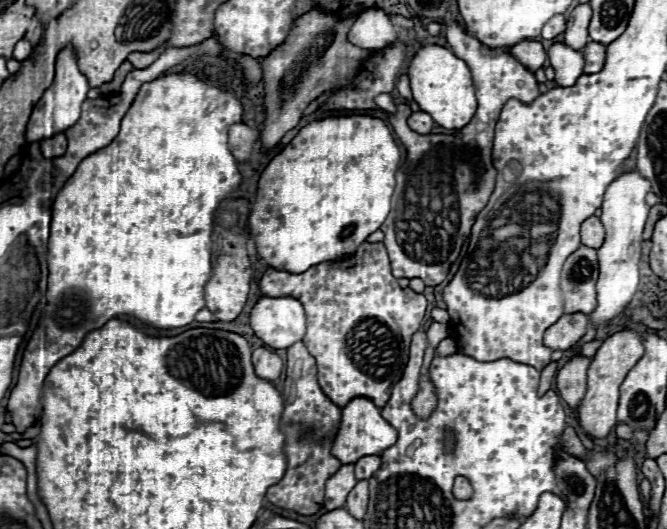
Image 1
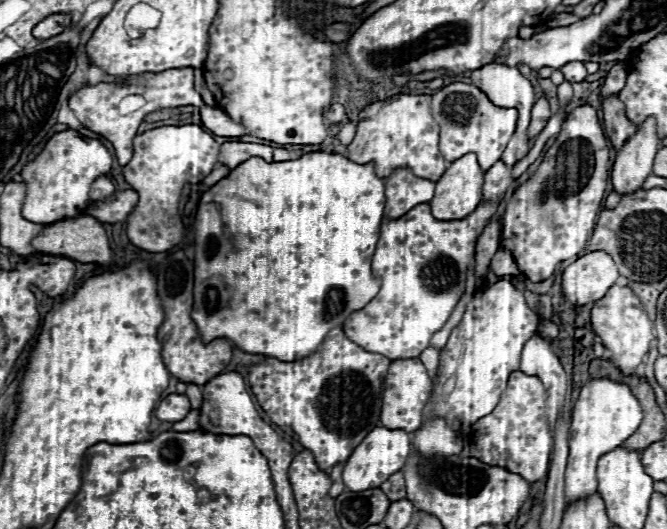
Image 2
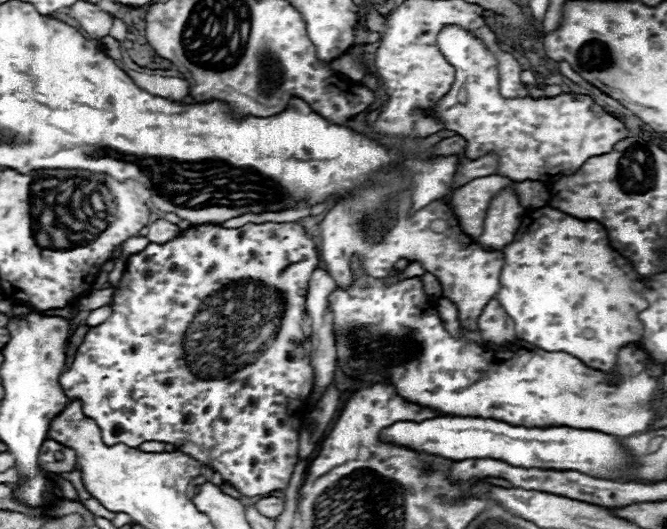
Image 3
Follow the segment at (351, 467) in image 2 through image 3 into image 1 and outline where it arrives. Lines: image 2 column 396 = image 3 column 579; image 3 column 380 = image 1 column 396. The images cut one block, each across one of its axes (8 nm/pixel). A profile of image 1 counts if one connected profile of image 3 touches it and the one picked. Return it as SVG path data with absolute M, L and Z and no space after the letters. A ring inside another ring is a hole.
M354 398L342 408L342 422L332 446L332 454L342 464L354 464L358 462L358 458L382 454L386 448L390 448L396 442L396 438L398 432L382 418L380 408L374 406L374 402L370 402L368 398Z

